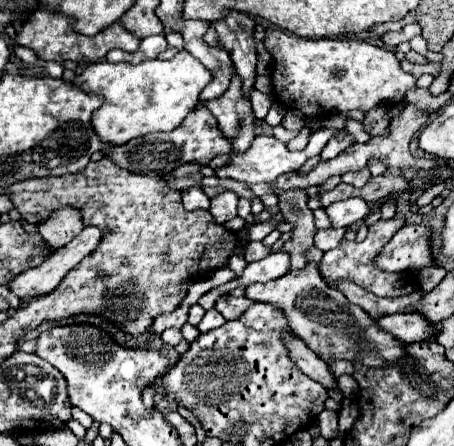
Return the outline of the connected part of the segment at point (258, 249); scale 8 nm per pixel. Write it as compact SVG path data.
M248 242L248 246L245 248L245 259L247 263L261 260L261 257L265 257L265 255L272 254L274 250L272 248L268 248L268 246L264 246L262 242Z

